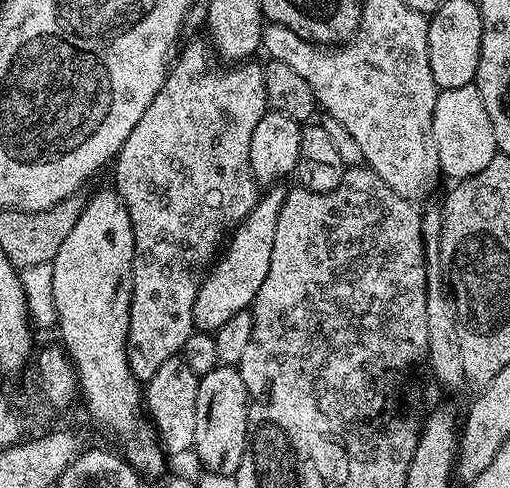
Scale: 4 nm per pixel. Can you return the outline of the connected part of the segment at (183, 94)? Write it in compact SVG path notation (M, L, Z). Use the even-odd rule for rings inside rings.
M242 62L233 66L222 66L226 68L218 68L217 65L212 64L204 72L188 72L188 76L174 76L168 72L161 90L144 110L142 118L130 132L130 136L121 146L115 159L114 190L127 208L134 235L134 286L130 290L130 325L126 339L126 357L132 374L140 382L150 380L152 374L156 374L156 370L160 370L160 366L168 362L168 358L179 355L184 342L187 342L189 336L196 331L193 322L193 304L197 300L198 289L207 275L208 266L215 263L228 234L234 232L259 202L260 185L251 168L252 132L256 130L257 123L270 107L267 102L267 86L264 84L264 68L254 63Z

